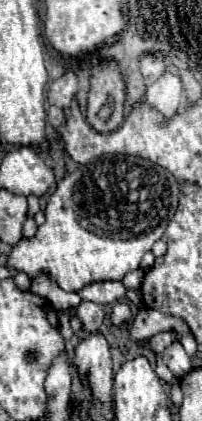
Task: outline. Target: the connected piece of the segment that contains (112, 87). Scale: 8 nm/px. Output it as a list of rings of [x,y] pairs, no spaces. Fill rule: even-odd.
[[[102,62],[92,70],[92,90],[88,94],[88,124],[92,124],[98,132],[112,132],[122,124],[124,116],[124,82],[114,62]],[[112,100],[114,112],[108,120],[100,120],[100,108]]]

